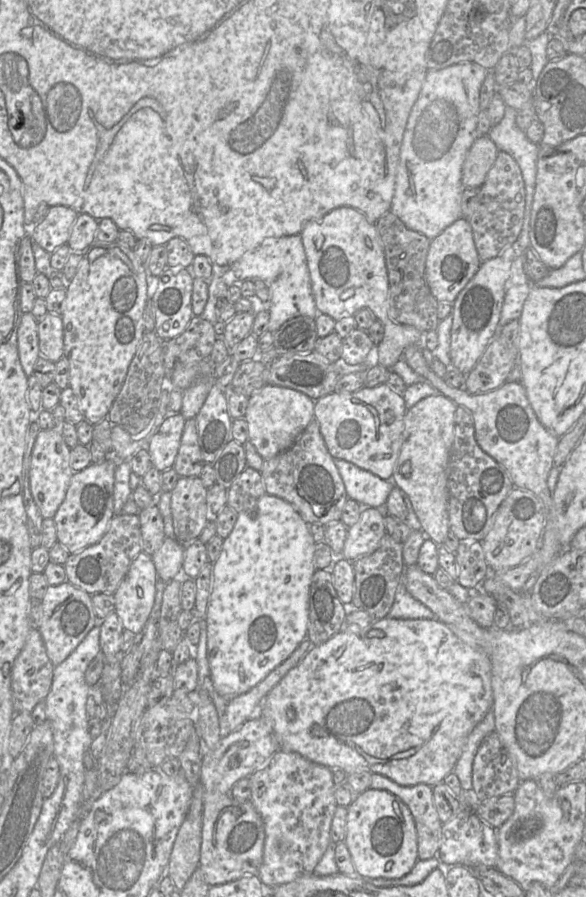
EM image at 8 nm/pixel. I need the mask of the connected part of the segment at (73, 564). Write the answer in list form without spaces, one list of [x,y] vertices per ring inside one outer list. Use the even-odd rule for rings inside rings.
[[[116,514],[99,542],[70,554],[64,567],[66,581],[93,595],[114,594],[128,573],[132,561],[142,552],[142,535],[138,514]]]

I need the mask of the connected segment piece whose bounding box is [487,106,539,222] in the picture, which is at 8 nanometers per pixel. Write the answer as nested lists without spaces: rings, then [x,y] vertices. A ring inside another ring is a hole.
[[[507,106],[501,122],[493,126],[487,136],[492,139],[499,151],[511,155],[519,165],[526,193],[524,220],[530,222],[539,145],[531,142],[525,132],[516,125],[516,115],[517,110]]]

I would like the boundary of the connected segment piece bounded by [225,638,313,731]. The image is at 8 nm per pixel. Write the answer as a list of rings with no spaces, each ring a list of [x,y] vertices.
[[[308,638],[304,639],[292,654],[261,682],[246,693],[229,699],[225,715],[230,731],[237,730],[254,715],[260,715],[260,707],[268,693],[291,669],[299,664],[312,646],[313,644]]]

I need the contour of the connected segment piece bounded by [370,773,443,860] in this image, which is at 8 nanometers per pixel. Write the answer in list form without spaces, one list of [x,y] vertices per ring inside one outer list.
[[[373,773],[370,788],[386,790],[400,798],[409,808],[417,831],[418,859],[437,856],[443,823],[433,800],[433,787],[427,784],[401,786],[389,778]]]

